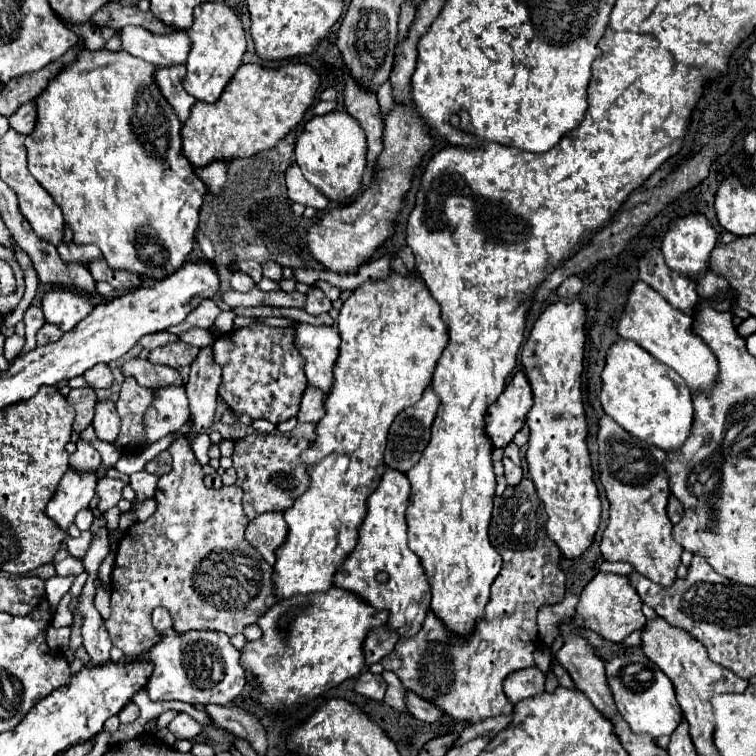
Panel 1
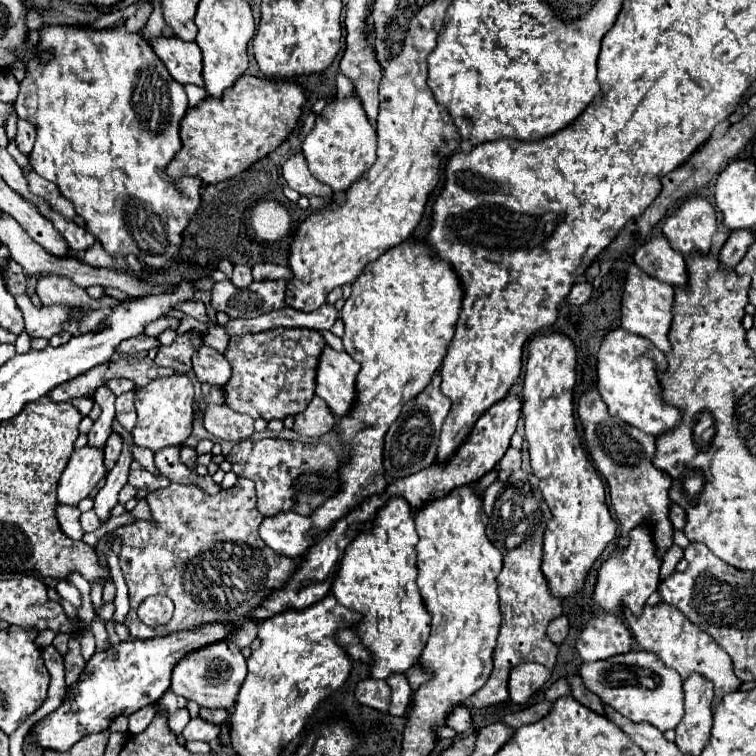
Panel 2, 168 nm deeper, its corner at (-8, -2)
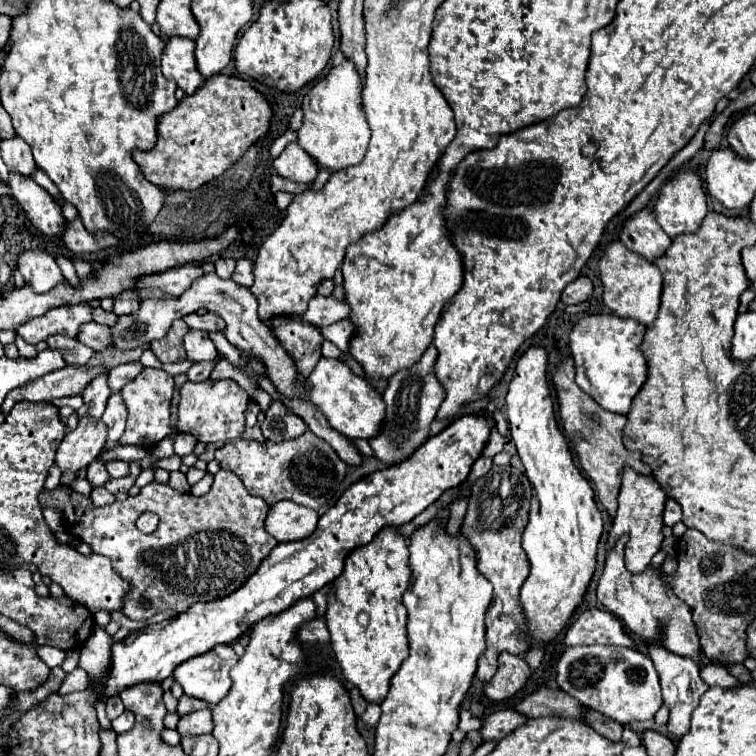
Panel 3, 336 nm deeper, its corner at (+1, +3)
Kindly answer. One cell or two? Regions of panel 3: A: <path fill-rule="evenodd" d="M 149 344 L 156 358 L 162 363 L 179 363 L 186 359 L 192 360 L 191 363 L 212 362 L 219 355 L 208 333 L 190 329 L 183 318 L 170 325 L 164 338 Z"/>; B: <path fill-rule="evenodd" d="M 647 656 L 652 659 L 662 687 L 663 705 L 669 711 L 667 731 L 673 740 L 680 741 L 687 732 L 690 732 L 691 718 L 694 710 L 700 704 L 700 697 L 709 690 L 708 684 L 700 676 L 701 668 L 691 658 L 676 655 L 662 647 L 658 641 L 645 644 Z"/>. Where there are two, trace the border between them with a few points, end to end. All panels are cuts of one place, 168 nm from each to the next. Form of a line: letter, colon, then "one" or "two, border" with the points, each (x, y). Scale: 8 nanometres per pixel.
A: two, border (190, 329), (182, 339), (182, 345), (187, 358)
B: one

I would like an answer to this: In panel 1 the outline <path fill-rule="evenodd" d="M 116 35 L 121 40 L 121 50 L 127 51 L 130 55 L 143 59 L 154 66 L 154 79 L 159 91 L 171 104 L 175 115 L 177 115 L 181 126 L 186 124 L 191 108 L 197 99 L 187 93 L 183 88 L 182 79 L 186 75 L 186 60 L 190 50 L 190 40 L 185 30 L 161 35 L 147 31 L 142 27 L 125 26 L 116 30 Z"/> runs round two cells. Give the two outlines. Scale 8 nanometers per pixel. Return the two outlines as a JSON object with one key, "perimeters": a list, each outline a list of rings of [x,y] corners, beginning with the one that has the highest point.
{"perimeters":[[[[125,26],[116,30],[121,50],[153,66],[186,64],[190,40],[185,30],[161,35],[142,27]]],[[[186,64],[154,66],[154,79],[159,91],[171,104],[181,126],[186,124],[191,108],[197,99],[183,88],[182,79],[186,75]]]]}

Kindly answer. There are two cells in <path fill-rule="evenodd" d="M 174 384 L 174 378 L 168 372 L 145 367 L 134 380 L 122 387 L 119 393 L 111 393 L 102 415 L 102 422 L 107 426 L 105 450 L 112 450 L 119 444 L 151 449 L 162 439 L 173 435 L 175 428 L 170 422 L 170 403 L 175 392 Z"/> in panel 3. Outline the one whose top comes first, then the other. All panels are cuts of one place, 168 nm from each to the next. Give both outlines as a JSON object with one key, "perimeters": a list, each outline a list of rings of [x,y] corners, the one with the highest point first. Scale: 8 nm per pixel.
{"perimeters":[[[[145,367],[134,380],[128,382],[119,392],[127,409],[126,430],[120,445],[155,447],[162,439],[173,435],[171,418],[171,401],[175,392],[174,378],[168,372],[157,368]]],[[[111,393],[102,422],[107,426],[105,450],[112,450],[119,446],[127,423],[127,409],[120,393]]]]}

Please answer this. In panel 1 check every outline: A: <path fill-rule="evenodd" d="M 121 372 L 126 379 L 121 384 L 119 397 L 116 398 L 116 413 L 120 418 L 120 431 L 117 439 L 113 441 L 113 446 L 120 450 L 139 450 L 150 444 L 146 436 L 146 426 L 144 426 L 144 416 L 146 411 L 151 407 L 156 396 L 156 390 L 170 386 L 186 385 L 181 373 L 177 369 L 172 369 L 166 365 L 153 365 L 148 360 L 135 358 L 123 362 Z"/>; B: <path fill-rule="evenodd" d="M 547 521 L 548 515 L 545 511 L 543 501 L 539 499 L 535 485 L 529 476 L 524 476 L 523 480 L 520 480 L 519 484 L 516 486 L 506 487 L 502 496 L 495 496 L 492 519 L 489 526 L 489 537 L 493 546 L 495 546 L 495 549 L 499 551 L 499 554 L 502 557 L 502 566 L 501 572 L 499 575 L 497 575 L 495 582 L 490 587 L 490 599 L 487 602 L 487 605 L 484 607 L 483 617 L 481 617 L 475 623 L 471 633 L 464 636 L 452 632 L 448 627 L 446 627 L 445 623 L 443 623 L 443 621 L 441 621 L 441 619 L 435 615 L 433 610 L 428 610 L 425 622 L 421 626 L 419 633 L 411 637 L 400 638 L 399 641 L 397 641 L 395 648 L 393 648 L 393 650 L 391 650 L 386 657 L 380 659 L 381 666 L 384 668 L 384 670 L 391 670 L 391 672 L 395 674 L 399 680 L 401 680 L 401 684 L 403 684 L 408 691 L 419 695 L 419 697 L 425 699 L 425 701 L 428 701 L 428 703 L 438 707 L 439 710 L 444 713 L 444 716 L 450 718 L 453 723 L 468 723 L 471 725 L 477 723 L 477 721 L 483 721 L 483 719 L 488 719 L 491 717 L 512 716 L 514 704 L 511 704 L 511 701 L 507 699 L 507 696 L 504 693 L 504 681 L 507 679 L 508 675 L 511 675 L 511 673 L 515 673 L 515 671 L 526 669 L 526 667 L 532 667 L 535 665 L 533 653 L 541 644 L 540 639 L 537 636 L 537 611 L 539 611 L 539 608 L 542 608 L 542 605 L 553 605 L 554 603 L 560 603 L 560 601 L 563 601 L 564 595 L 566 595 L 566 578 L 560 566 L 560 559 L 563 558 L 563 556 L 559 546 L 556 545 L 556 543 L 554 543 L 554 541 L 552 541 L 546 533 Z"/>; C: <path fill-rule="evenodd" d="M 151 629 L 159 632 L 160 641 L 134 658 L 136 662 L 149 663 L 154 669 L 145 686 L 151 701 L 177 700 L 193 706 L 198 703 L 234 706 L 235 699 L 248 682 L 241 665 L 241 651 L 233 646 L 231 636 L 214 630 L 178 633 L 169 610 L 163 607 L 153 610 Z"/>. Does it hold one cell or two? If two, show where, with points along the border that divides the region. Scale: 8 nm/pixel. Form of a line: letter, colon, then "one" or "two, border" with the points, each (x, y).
A: two, border (126, 376), (132, 376), (143, 386), (155, 390)
B: one
C: one

